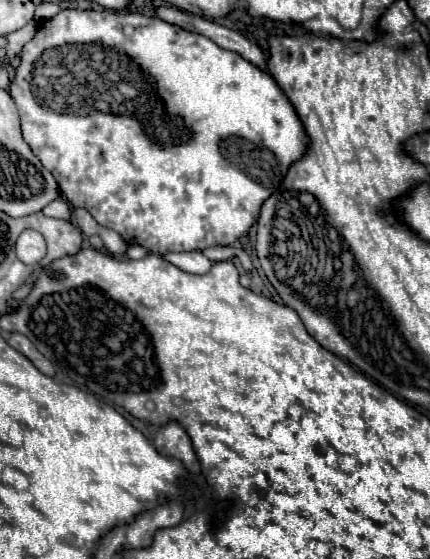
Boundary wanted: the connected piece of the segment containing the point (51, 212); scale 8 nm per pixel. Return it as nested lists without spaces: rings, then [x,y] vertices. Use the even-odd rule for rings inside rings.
[[[57,198],[57,200],[53,200],[51,204],[47,204],[43,208],[43,214],[45,216],[53,216],[53,218],[65,218],[65,220],[69,220],[71,218],[71,206],[67,202],[63,202],[61,198]]]

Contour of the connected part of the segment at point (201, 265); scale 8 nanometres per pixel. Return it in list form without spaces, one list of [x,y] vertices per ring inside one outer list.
[[[197,250],[195,252],[169,252],[163,258],[189,274],[205,274],[213,266],[213,262]]]

